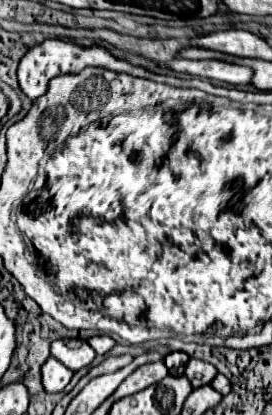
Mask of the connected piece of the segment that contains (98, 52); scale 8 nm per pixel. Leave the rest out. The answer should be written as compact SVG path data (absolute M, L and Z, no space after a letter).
M51 38L51 40L45 40L43 44L37 44L35 48L31 48L19 62L19 70L17 70L17 78L19 78L19 86L21 90L31 98L39 98L47 92L47 84L51 78L59 76L59 74L77 74L81 72L83 68L87 66L101 66L101 68L113 68L113 64L117 66L117 72L127 72L127 74L133 74L133 76L143 76L143 78L151 78L151 80L157 80L157 82L165 82L165 84L173 84L173 86L187 86L187 88L199 88L207 94L215 94L215 96L227 96L231 100L237 100L237 102L247 102L247 96L249 92L245 90L237 90L237 88L225 88L225 86L213 86L211 82L207 80L201 80L201 78L179 78L179 76L163 76L163 74L155 74L143 66L135 66L127 60L119 60L111 54L109 48L105 46L99 46L99 44L93 44L93 46L79 46L75 42L65 42L61 38Z

